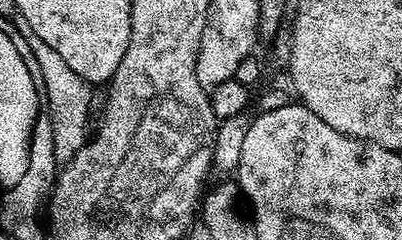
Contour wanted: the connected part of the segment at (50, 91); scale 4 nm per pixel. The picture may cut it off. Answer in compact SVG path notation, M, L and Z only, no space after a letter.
M25 20L18 22L21 35L25 43L29 43L29 51L33 51L33 59L37 59L37 67L41 67L41 79L43 80L43 92L47 103L47 114L51 117L51 130L53 131L53 151L56 162L66 163L72 161L77 153L81 151L89 140L89 129L87 133L87 120L91 117L91 89L92 86L29 23Z

